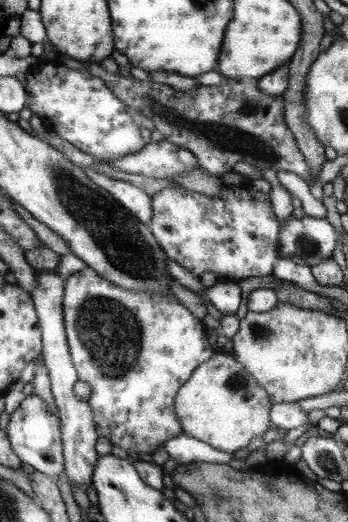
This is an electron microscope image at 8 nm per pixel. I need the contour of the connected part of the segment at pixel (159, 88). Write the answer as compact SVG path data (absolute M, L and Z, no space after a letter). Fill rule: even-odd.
M84 63L89 73L110 86L110 90L127 104L131 111L141 112L150 118L165 141L192 152L202 168L213 175L222 176L232 172L239 162L248 162L259 169L291 172L301 175L311 186L317 176L310 174L309 162L298 147L286 121L286 103L283 97L270 96L257 85L240 81L221 80L217 85L199 85L191 92L174 90L172 86L147 82L137 78L125 78L104 70L100 64Z

